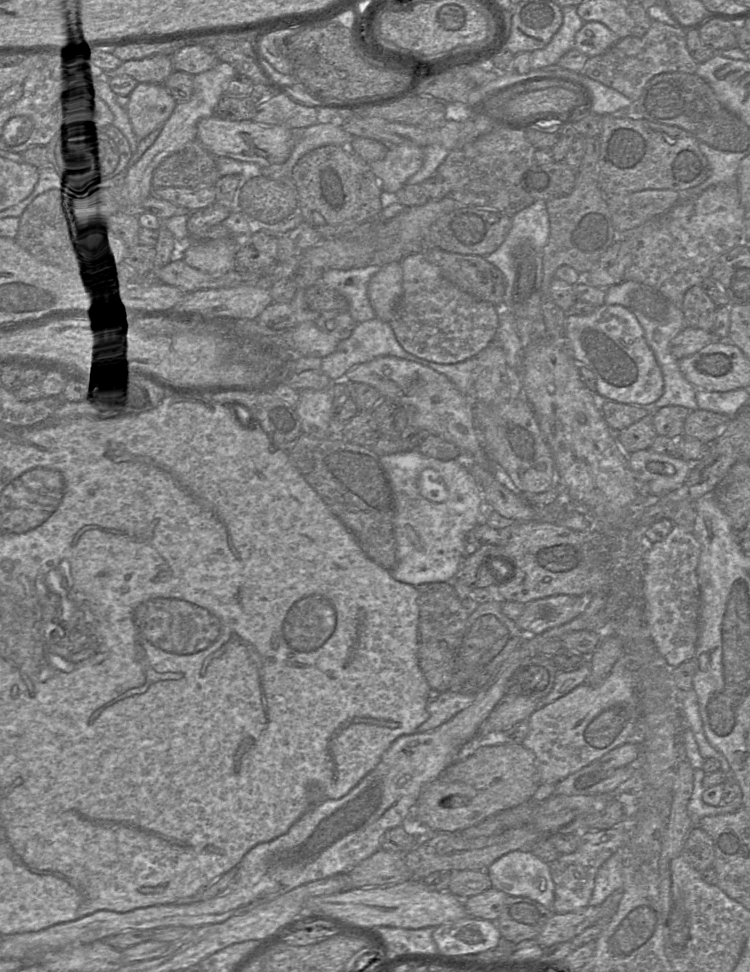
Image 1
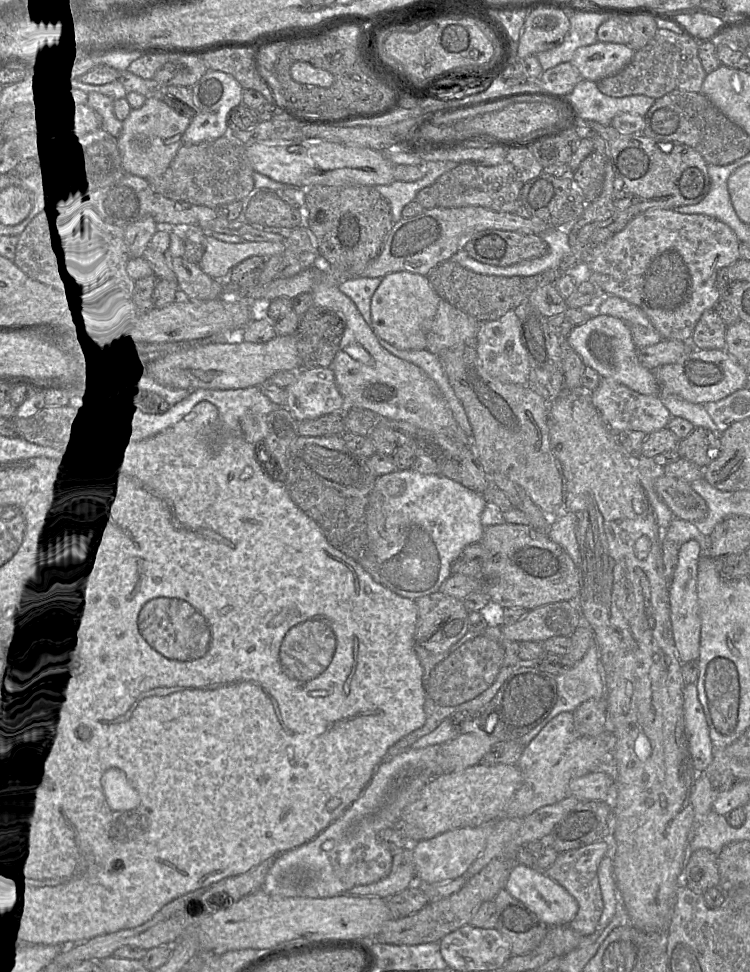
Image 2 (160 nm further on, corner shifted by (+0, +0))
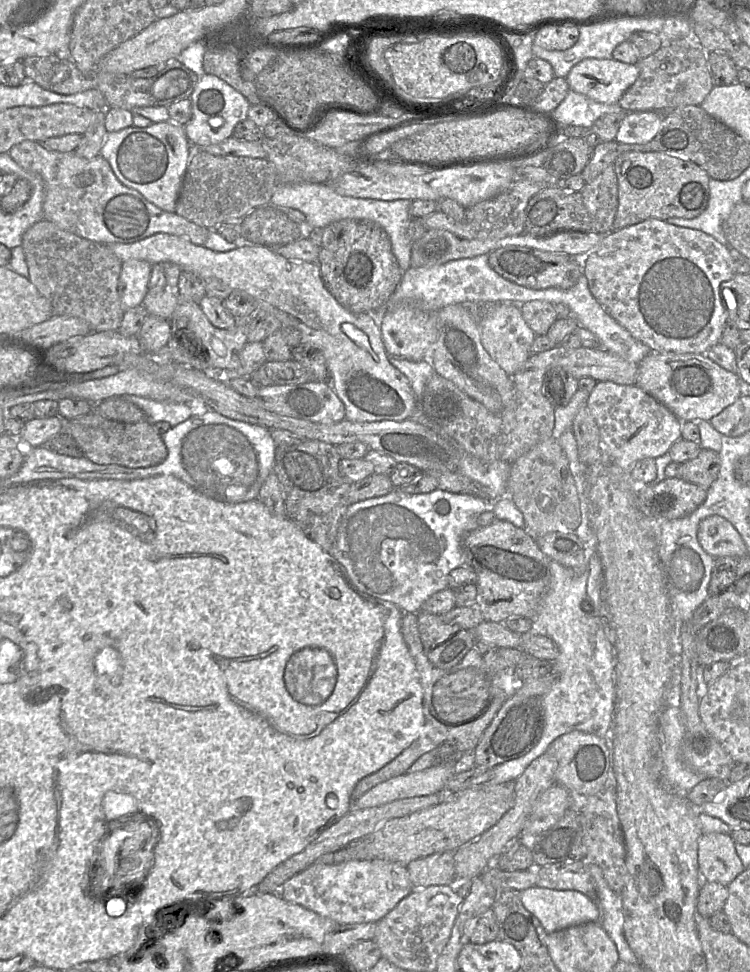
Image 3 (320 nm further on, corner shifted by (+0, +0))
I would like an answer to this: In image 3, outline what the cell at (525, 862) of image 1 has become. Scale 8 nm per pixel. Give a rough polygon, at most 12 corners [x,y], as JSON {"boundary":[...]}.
{"boundary":[[532,886],[524,907],[547,933],[596,922],[584,894]]}

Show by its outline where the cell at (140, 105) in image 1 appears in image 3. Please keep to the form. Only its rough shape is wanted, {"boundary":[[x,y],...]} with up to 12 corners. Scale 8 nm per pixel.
{"boundary":[[169,120],[110,132],[124,186],[175,212],[190,158]]}

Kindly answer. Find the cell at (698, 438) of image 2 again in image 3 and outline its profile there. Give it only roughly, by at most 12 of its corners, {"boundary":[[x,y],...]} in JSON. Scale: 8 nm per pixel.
{"boundary":[[702,448],[680,465],[679,477],[707,491],[717,479],[719,453]]}

